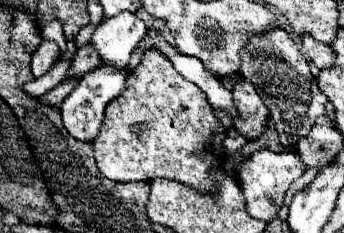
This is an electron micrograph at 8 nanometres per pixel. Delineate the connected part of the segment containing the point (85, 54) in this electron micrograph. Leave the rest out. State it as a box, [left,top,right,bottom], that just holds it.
[68,44,102,78]

